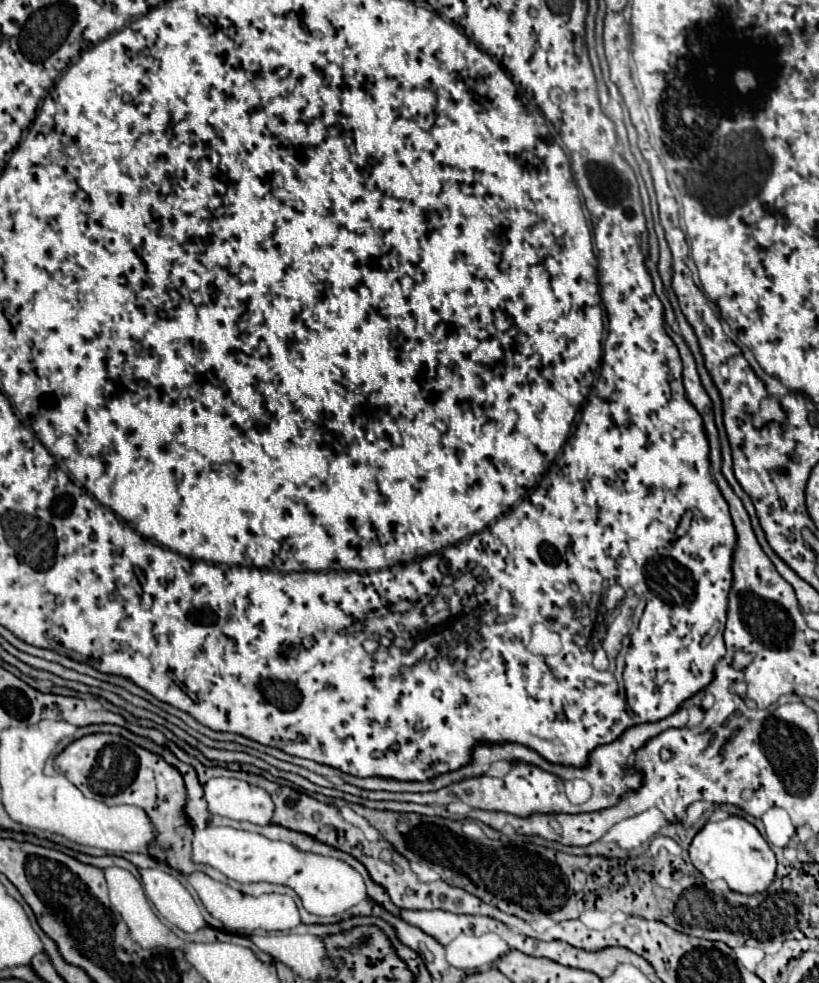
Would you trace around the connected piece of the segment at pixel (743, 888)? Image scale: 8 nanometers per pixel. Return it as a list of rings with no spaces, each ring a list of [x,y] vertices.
[[[728,815],[718,823],[706,821],[706,825],[694,835],[688,851],[692,865],[706,879],[724,879],[730,889],[744,895],[764,891],[776,877],[776,857],[770,845],[764,841],[760,831],[752,823],[738,815]]]

